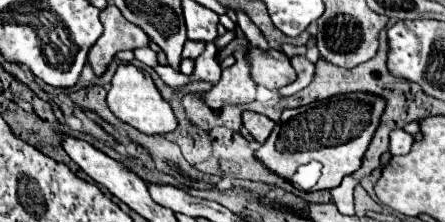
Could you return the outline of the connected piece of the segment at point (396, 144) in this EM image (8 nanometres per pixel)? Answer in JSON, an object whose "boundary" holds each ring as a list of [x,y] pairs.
{"boundary":[[[393,130],[391,132],[391,146],[389,146],[389,152],[391,154],[407,154],[413,146],[413,136],[405,130]]]}

